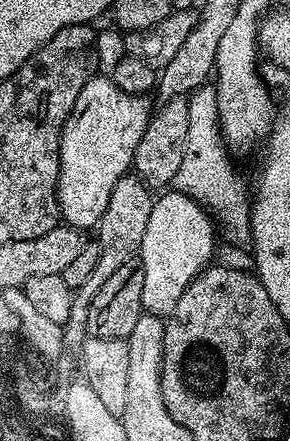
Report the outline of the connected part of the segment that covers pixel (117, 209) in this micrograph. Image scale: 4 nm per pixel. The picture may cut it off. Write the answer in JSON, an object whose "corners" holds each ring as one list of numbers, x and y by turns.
{"corners":[[126,174,117,182,115,189,110,194,109,207,105,208,105,215,102,216,97,227,97,233,99,233,97,267,93,268,89,279,74,291,72,311,64,326,66,339,79,342,86,337,88,306,92,302,93,296,101,290,105,281,109,280,109,277,113,276,122,264,138,255,141,241,144,240,146,225,149,224,149,213,152,212,153,202,152,191,146,187,138,175]]}

